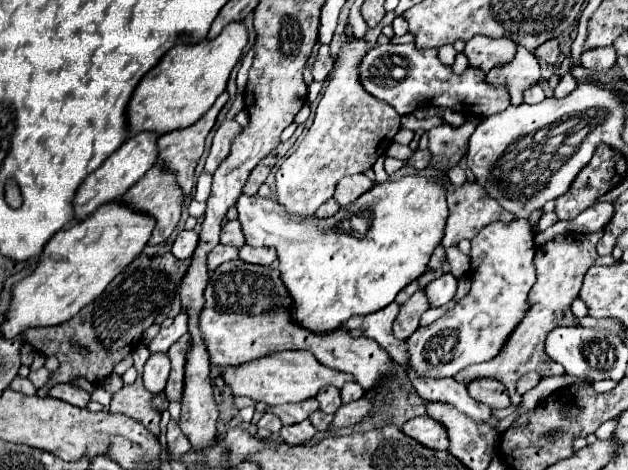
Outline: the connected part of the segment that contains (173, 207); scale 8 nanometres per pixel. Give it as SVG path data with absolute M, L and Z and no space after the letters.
M158 162L120 200L156 218L158 224L148 244L160 244L172 234L180 220L184 194L178 190L178 186L174 186L174 182L170 182L166 166Z

